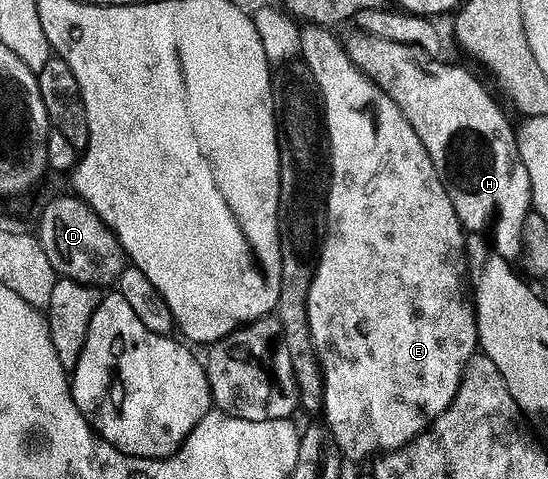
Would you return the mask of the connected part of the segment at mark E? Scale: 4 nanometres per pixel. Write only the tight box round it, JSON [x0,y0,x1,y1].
[299,23,479,460]

